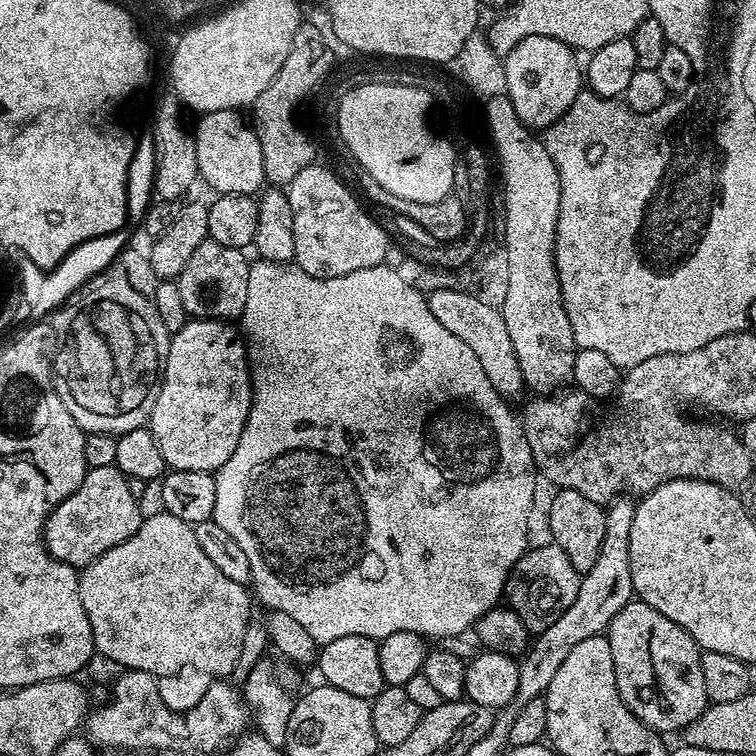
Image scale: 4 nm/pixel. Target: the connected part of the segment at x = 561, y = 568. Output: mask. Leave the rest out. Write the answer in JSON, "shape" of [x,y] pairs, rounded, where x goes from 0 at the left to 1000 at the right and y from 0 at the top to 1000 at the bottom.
{"shape":[[[721,717],[716,725],[700,724],[679,749],[677,761],[672,763],[669,774],[669,794],[697,831],[712,839],[718,831],[728,828],[733,817],[743,813],[749,802],[759,796],[759,791],[765,791],[767,765],[769,758],[754,749],[754,738],[743,733],[739,722]]]}

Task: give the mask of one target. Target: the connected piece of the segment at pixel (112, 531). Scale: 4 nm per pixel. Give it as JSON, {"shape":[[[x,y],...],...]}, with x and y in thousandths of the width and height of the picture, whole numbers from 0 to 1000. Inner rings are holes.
{"shape":[[[152,614],[118,619],[103,648],[63,681],[58,693],[58,721],[65,733],[98,753],[110,754],[140,733],[140,728],[179,706],[185,700],[188,667],[172,653],[168,638],[169,631]]]}

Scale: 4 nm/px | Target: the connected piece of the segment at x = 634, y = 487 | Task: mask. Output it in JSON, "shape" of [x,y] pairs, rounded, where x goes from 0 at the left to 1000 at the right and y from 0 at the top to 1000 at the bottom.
{"shape":[[[898,466],[854,474],[854,479],[844,479],[844,484],[829,488],[808,530],[810,541],[794,557],[778,552],[780,525],[770,517],[737,516],[704,526],[709,529],[694,537],[693,550],[690,545],[690,565],[713,628],[725,632],[737,647],[765,648],[765,653],[775,653],[780,664],[795,669],[821,653],[836,653],[831,651],[860,652],[884,635],[933,635],[962,647],[967,647],[968,640],[983,642],[997,624],[996,599],[980,587],[972,570],[962,571],[947,561],[925,561],[921,556],[909,556],[899,546],[899,534],[910,533],[933,541],[937,529],[931,529],[931,524],[921,524],[921,508],[910,513],[910,503],[905,503],[905,497],[894,497],[894,492],[899,492],[899,487],[894,487],[894,476],[905,476],[899,487],[910,487],[910,466]]]}

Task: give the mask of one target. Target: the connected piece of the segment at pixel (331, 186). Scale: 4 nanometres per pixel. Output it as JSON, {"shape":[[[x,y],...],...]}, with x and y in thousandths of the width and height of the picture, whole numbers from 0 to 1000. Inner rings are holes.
{"shape":[[[415,214],[410,220],[405,220],[405,225],[399,225],[388,235],[385,241],[378,245],[381,257],[381,266],[384,267],[384,278],[389,283],[389,336],[392,343],[389,345],[393,354],[398,354],[405,362],[410,362],[415,368],[447,368],[452,362],[468,362],[468,357],[484,357],[493,354],[501,349],[509,348],[513,339],[513,307],[475,270],[474,266],[466,261],[466,254],[438,228],[434,222],[427,222],[423,214]]]}

